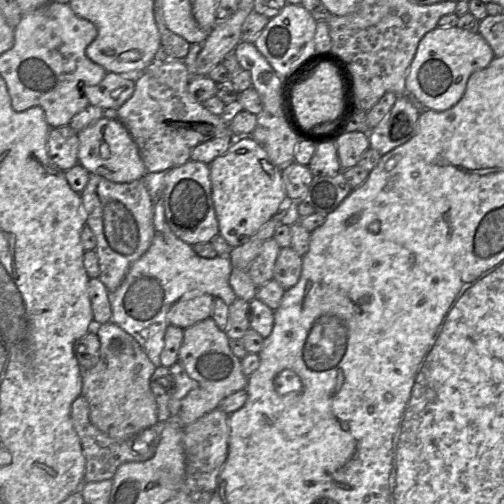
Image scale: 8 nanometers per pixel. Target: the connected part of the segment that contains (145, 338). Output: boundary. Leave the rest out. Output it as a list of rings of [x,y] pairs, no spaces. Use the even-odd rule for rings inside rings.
[[[166,172],[146,173],[141,178],[153,204],[154,237],[149,249],[131,265],[119,287],[109,293],[111,321],[139,343],[156,367],[161,365],[160,354],[170,324],[167,314],[184,294],[210,294],[221,298],[227,306],[238,298],[229,283],[233,269],[229,256],[200,257],[190,244],[179,239],[170,229],[164,211],[165,174]]]

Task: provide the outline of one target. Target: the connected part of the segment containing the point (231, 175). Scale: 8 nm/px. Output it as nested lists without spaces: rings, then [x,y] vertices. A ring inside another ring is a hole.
[[[252,136],[235,138],[227,152],[214,159],[209,167],[219,234],[227,241],[230,248],[245,244],[288,201],[282,171]]]

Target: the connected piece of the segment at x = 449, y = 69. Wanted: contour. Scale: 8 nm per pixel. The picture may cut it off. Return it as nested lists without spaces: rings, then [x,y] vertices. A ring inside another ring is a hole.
[[[436,27],[419,42],[406,75],[406,92],[418,100],[420,111],[447,110],[462,98],[469,77],[488,66],[494,58],[493,50],[479,33],[458,27]]]

